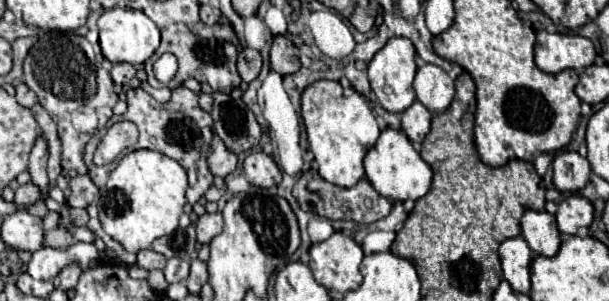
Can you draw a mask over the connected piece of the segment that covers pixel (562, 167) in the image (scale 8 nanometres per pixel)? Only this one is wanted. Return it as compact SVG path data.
M560 152L554 162L554 186L560 192L578 192L590 180L590 164L578 152Z

